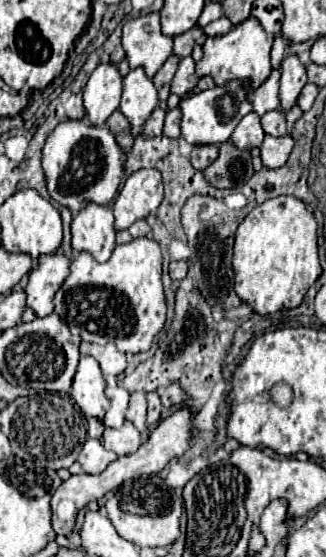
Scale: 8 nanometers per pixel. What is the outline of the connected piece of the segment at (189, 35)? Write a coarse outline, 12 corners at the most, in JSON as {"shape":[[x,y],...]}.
{"shape":[[194,26],[174,40],[174,56],[190,56],[202,30]]}

